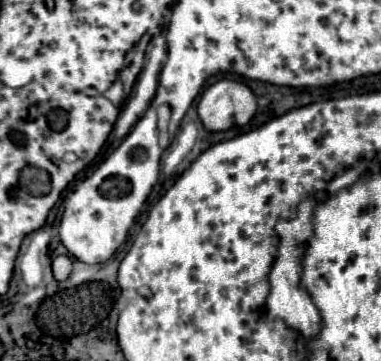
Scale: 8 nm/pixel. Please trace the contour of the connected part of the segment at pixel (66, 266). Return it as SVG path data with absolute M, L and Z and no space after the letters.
M60 255L60 257L54 259L52 269L54 269L54 279L56 281L66 281L72 273L72 261L66 255Z

